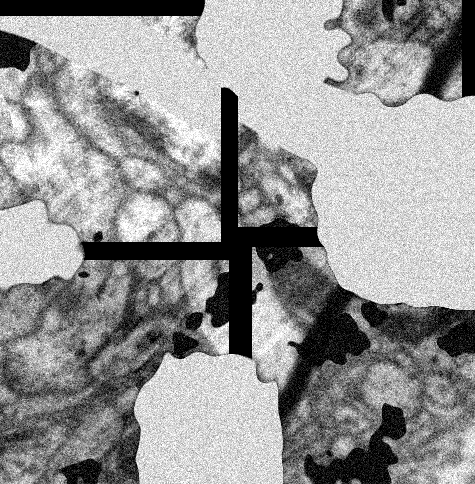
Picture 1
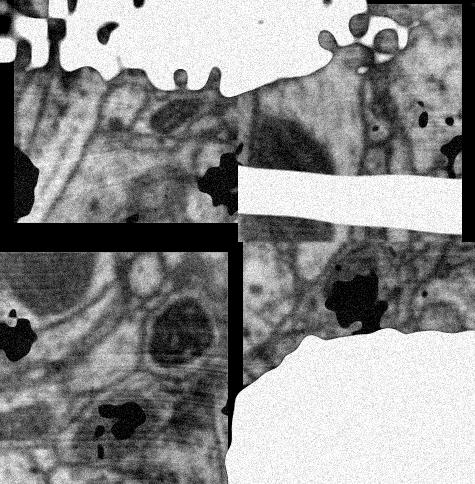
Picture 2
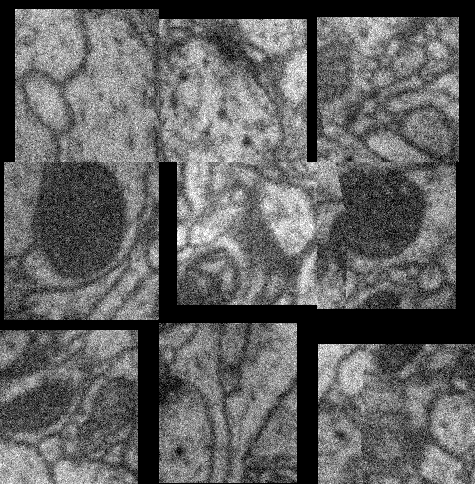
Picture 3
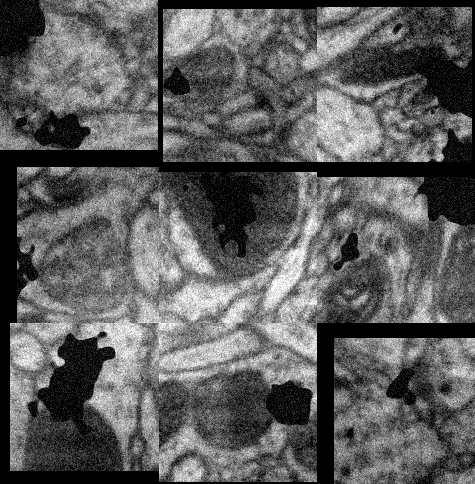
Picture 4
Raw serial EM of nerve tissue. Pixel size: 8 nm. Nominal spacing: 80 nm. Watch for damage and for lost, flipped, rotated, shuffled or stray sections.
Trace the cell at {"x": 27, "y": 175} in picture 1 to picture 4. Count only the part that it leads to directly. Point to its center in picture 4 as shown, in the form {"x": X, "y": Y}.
{"x": 29, "y": 352}

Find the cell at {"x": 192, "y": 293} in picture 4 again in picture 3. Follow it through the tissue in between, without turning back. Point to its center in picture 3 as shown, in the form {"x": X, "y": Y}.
{"x": 60, "y": 305}

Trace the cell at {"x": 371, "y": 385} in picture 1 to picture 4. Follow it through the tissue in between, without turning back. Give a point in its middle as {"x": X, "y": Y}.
{"x": 157, "y": 246}

